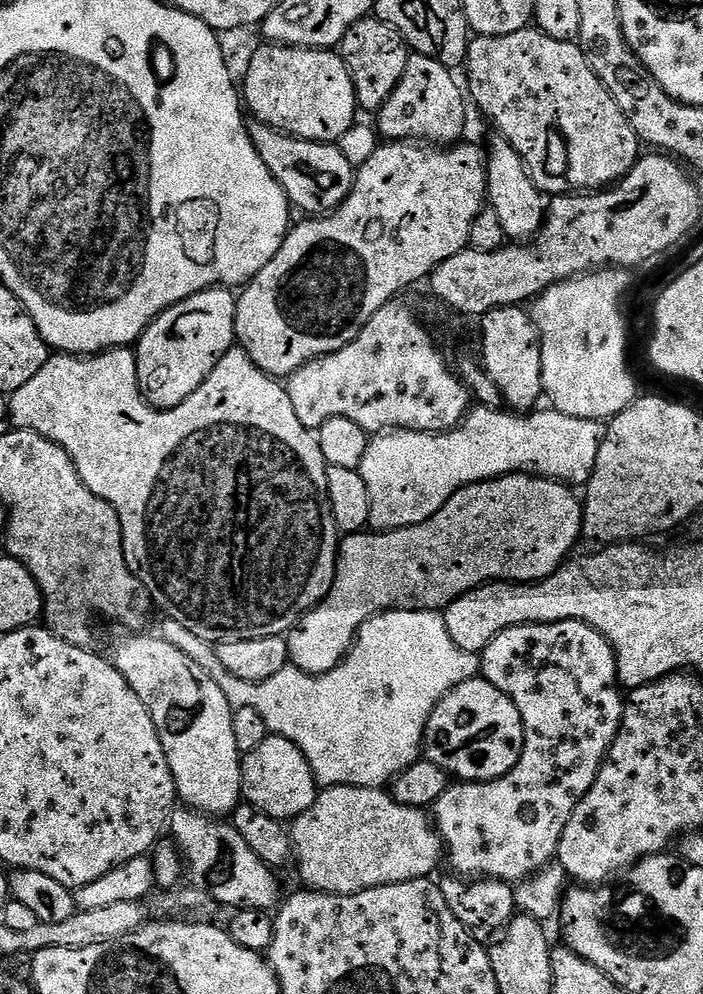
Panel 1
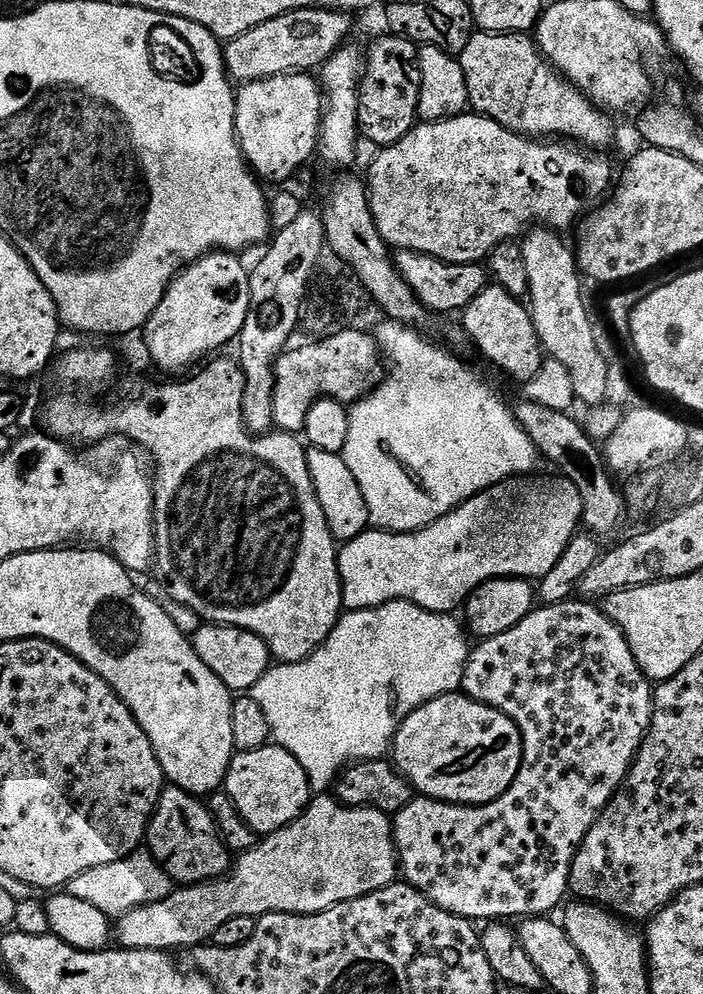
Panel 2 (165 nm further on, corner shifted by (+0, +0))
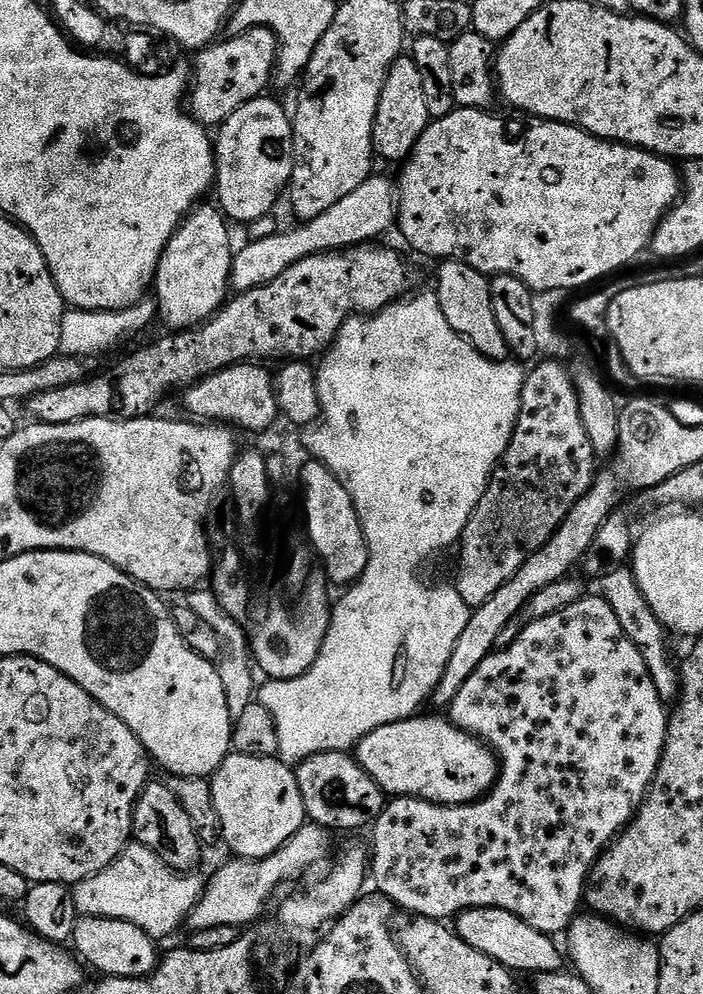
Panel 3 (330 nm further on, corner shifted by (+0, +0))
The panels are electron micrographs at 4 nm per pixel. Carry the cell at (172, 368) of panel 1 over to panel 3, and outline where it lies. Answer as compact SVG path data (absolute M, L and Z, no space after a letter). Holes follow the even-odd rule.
M204 202L188 213L188 217L182 221L178 231L164 247L154 281L154 299L159 319L161 321L164 319L172 327L169 329L191 330L198 328L205 320L211 320L229 299L234 247L232 248L232 236L228 233L228 227L230 227L229 221L219 207L212 205L211 208L208 202Z

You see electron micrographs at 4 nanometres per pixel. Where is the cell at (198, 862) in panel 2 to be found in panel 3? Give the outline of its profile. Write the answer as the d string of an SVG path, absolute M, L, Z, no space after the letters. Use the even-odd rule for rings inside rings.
M149 782L144 785L139 798L136 799L136 809L132 815L132 834L135 843L158 854L158 858L162 858L162 862L166 862L166 866L176 872L191 873L195 869L192 867L200 860L202 845L194 830L194 822L190 822L186 810L182 810L178 798L174 798L167 783Z

